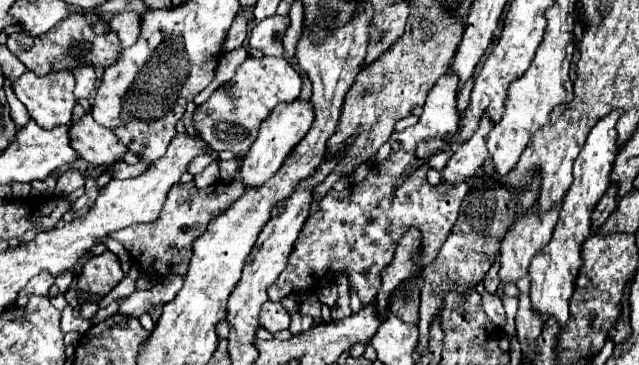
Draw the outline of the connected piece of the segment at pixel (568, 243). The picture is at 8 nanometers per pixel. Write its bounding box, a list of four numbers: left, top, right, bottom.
[529,110,621,326]

